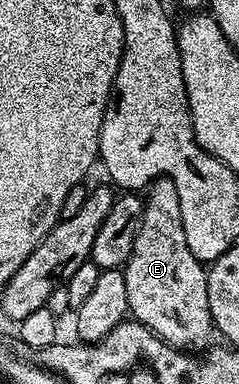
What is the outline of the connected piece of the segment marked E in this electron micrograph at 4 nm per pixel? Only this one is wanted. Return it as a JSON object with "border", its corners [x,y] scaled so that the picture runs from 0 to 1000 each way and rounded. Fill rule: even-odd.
{"border":[[[669,461],[619,484],[603,503],[594,578],[569,602],[569,633],[552,664],[510,701],[519,737],[536,745],[540,823],[615,846],[632,862],[711,898],[782,914],[845,914],[866,906],[879,867],[900,865],[895,833],[870,799],[866,693],[841,690],[833,661],[787,643],[770,612],[770,570],[753,560],[753,508],[736,508],[736,477],[711,461]]]}

